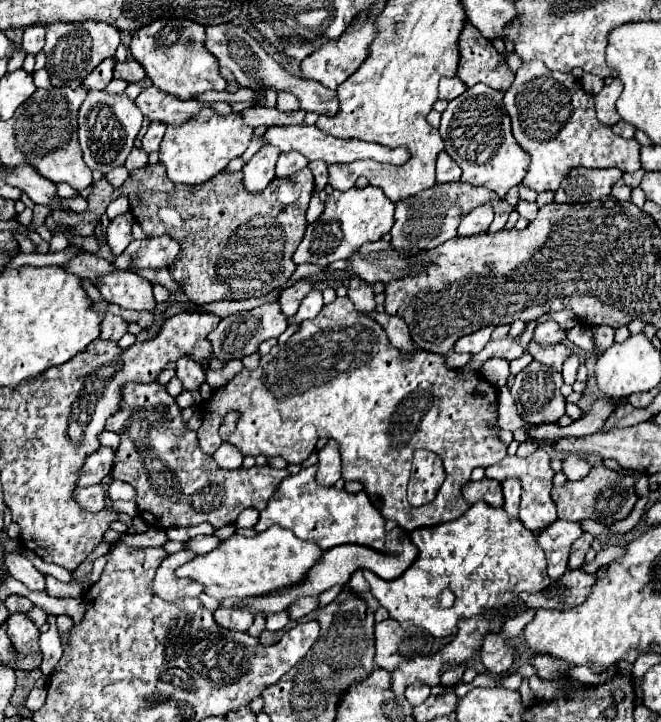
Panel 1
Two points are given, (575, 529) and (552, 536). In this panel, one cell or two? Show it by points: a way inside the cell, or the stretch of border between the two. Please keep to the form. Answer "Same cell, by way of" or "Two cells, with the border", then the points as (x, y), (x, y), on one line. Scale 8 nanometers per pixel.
Same cell, by way of (553, 533)

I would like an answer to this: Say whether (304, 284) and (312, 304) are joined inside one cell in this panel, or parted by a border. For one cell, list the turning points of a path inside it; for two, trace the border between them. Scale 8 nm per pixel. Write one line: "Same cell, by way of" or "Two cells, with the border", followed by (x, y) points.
Two cells, with the border (288, 318), (293, 317), (295, 313), (297, 313), (301, 301), (314, 288), (316, 288)

